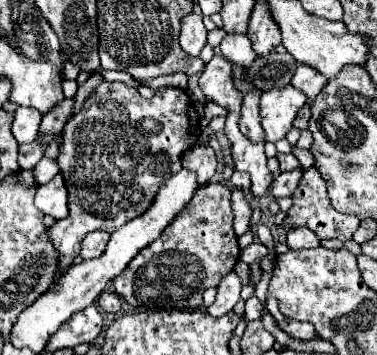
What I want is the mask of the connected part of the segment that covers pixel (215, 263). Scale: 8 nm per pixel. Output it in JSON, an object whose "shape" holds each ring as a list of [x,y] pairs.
{"shape":[[[205,184],[199,186],[193,200],[177,214],[173,224],[165,228],[165,232],[149,246],[141,250],[137,260],[129,262],[129,268],[121,272],[113,280],[115,292],[127,300],[131,306],[147,306],[147,308],[177,308],[177,310],[195,310],[203,304],[203,292],[207,288],[217,288],[219,282],[233,270],[239,262],[239,244],[237,234],[233,230],[233,208],[231,208],[231,192],[233,188],[225,184]]]}

